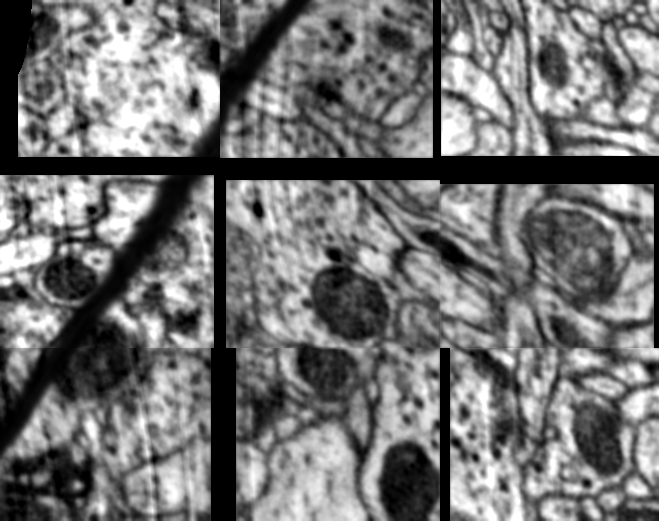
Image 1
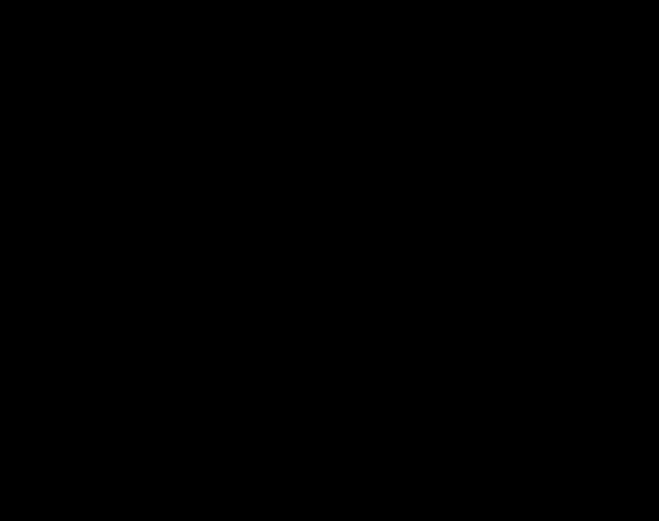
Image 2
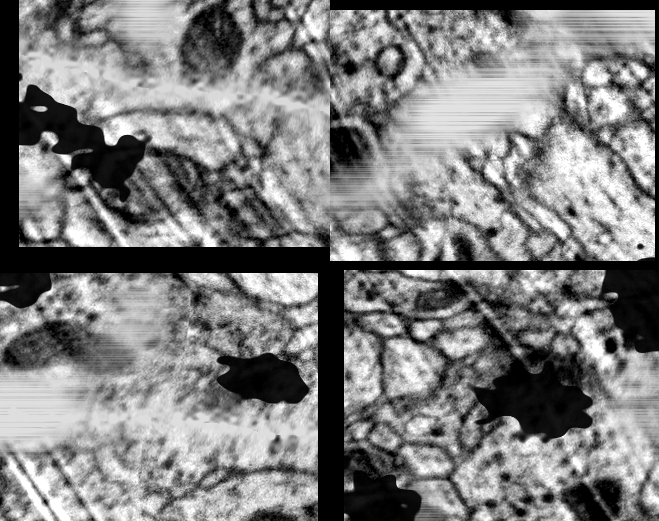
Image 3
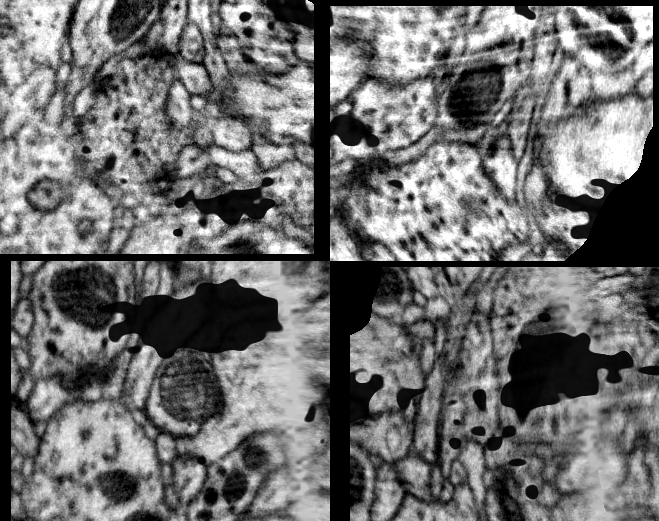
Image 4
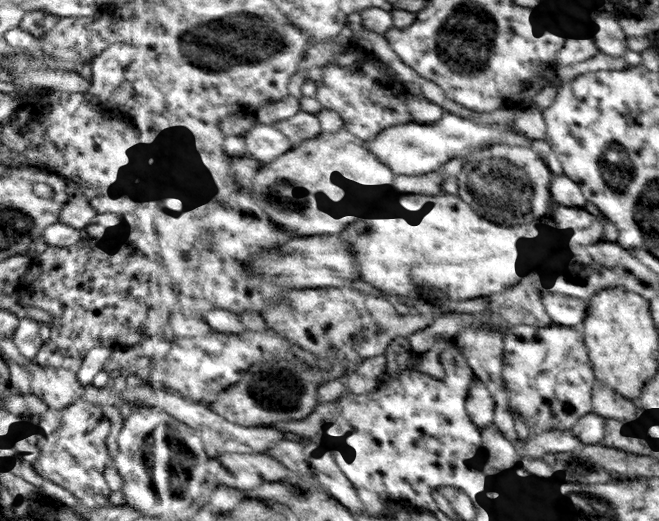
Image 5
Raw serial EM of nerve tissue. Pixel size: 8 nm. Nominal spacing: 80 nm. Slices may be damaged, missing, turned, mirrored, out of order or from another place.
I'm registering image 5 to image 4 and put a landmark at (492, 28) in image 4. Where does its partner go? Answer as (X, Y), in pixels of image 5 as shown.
(212, 360)

